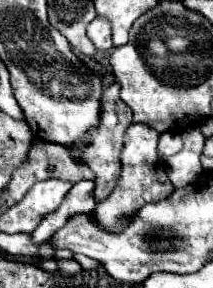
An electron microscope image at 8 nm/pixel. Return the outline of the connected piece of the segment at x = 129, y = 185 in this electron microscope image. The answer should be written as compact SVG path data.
M130 124L126 134L124 134L124 148L122 148L122 156L120 156L120 162L122 162L122 172L120 172L120 180L116 184L116 188L112 190L112 194L98 202L96 210L94 210L94 216L96 220L112 230L112 228L118 228L122 222L120 218L128 212L138 212L144 204L148 202L156 202L156 200L164 200L166 196L170 196L174 192L174 186L172 182L168 180L166 172L164 172L164 166L162 166L162 160L156 152L156 144L158 144L158 132L148 128L146 124Z

